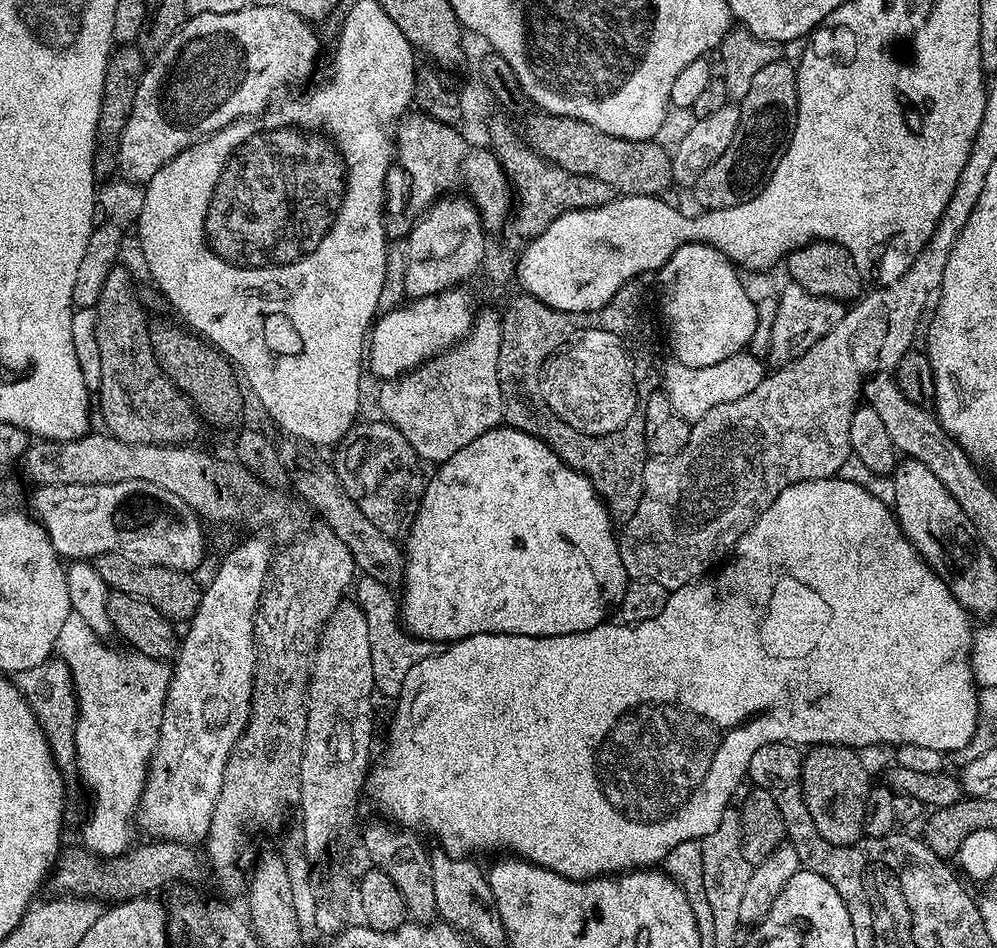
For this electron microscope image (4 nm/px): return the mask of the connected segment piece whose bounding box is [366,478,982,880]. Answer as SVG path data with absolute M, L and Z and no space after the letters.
M833 478L830 480L803 480L797 484L791 484L789 488L783 488L774 498L774 502L747 530L740 535L730 559L715 573L713 580L701 578L692 581L691 584L669 591L668 601L658 614L658 618L650 618L641 624L625 624L623 622L605 622L585 632L574 634L562 634L561 636L499 636L490 634L474 634L464 640L449 643L445 650L438 650L432 656L422 658L418 666L410 666L404 673L402 690L395 701L396 713L392 716L392 725L388 728L388 745L384 748L384 757L380 765L373 767L366 776L366 792L376 803L380 812L389 816L389 821L403 826L409 830L419 830L421 833L429 832L432 836L440 839L439 847L443 851L454 855L476 854L479 848L505 848L505 853L521 860L529 860L543 868L548 868L554 874L562 874L571 880L590 880L609 874L619 874L629 870L648 870L659 865L681 842L691 840L703 841L722 822L722 814L733 803L728 795L732 792L732 784L740 780L744 772L744 764L748 764L748 752L756 748L756 744L764 744L764 740L779 740L783 744L795 744L797 746L811 746L814 744L841 744L847 748L865 750L871 744L913 744L914 746L930 746L930 750L938 750L945 754L956 752L964 748L972 740L976 732L976 719L981 719L980 702L977 699L977 685L974 683L969 656L972 650L974 620L968 611L950 594L946 582L938 578L938 574L928 563L921 558L918 550L911 544L896 521L896 513L889 505L878 502L874 494L870 494L862 486L858 486L849 480Z

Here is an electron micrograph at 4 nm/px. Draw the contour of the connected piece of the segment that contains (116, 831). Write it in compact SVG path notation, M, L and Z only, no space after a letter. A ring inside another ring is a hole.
M72 611L66 618L66 623L62 625L62 634L58 634L56 639L55 651L58 653L59 659L63 660L65 666L72 671L72 683L76 693L76 762L75 767L80 768L80 776L84 779L86 787L92 791L92 813L88 816L88 821L84 824L84 840L83 847L89 852L96 855L97 858L119 858L133 847L132 832L134 833L134 821L136 819L136 809L140 806L140 799L144 793L146 786L146 778L148 777L148 764L152 760L152 752L156 748L158 742L158 734L162 726L162 710L166 702L166 694L170 686L170 678L172 677L172 669L163 660L152 660L149 656L142 656L138 652L129 651L128 656L120 657L112 648L107 648L105 641L97 636L94 630L90 630L90 626L86 626L86 622L80 615Z

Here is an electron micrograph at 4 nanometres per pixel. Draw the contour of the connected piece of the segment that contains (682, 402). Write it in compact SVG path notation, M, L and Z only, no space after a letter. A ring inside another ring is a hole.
M745 350L726 358L722 362L714 362L714 366L686 366L675 358L669 359L662 368L662 391L670 398L674 410L682 414L689 422L695 422L714 410L722 402L734 402L734 398L746 398L750 390L758 387L766 375L766 364L759 356Z

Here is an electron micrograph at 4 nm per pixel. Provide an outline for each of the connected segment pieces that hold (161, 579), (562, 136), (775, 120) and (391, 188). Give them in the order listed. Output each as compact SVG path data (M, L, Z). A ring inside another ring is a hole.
M111 552L95 557L94 563L102 582L108 584L112 592L125 592L137 596L140 600L150 602L164 617L173 622L187 622L200 605L201 585L196 585L196 576L175 572L157 564L139 564L136 560L127 559L122 552Z
M543 110L533 111L523 120L522 139L525 143L542 158L562 166L562 170L570 170L570 174L610 182L612 189L621 196L660 196L668 187L673 187L669 149L656 144L660 142L655 139L614 138L578 118L554 116Z
M781 58L779 60L775 60L774 62L770 62L770 66L762 66L762 70L758 70L758 74L754 74L754 82L750 82L750 90L746 90L746 94L744 95L743 100L739 101L738 107L740 109L740 121L738 122L738 130L734 134L734 142L730 142L730 146L726 146L726 150L722 154L722 158L718 158L718 162L714 162L714 166L710 166L705 172L700 175L698 178L698 182L694 185L694 192L696 192L696 200L701 205L699 206L704 210L719 210L722 208L729 208L730 206L742 206L742 202L750 202L750 198L754 198L761 190L764 189L765 186L770 182L770 178L774 174L774 170L778 166L778 162L782 162L782 154L786 154L786 150L788 149L788 143L790 142L790 138L792 137L792 131L794 130L794 126L796 125L796 111L798 110L798 90L796 89L796 69L790 63L789 65L786 62L787 59Z
M419 110L400 117L394 135L396 154L388 172L384 198L384 222L389 237L407 237L416 221L427 212L430 198L451 189L448 187L456 180L456 163L464 152L464 140L456 131L453 125L438 122Z

